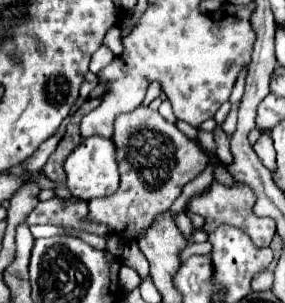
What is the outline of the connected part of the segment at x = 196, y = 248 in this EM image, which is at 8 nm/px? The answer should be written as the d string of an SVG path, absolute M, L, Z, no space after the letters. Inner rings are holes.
M208 240L203 243L189 243L189 245L180 253L179 257L181 262L184 262L192 255L207 255L211 254L211 251L212 245Z

